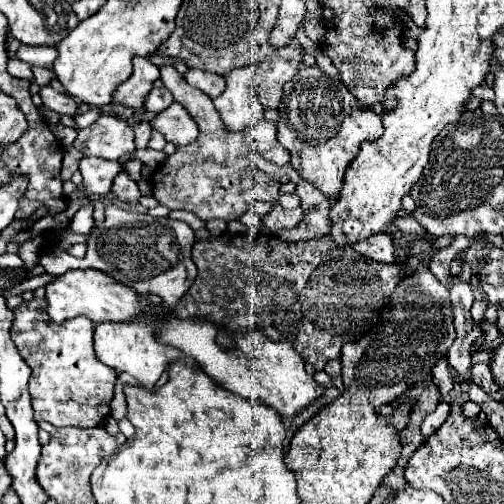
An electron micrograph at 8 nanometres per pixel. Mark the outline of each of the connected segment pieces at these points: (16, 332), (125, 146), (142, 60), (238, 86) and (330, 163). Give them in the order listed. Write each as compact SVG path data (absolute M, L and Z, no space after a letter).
M31 299L29 303L19 305L13 313L11 339L33 369L29 393L35 421L49 421L55 427L99 427L111 413L117 371L95 357L93 321L87 317L75 317L57 325L47 315L45 299Z
M101 115L91 127L79 131L73 145L83 155L121 159L135 149L133 139L133 127L127 121L113 115Z
M133 57L133 75L117 87L113 101L131 109L141 109L155 79L159 79L159 67L151 63L151 57Z
M253 65L231 69L225 75L227 87L217 99L213 99L213 105L221 113L221 119L227 129L243 131L249 125L263 119L263 105L257 99L253 77Z
M305 63L299 65L299 71L293 75L293 81L287 81L281 95L281 105L277 107L279 121L277 121L277 139L279 143L291 153L291 167L309 183L313 183L321 193L329 199L337 197L343 185L343 173L349 163L359 153L359 145L363 141L375 141L383 133L381 115L377 115L371 107L363 105L353 97L353 93L345 87L339 77L329 77L319 67L307 67Z

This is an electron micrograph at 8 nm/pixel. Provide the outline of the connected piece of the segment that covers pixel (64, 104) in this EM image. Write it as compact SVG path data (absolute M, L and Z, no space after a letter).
M43 85L39 91L39 97L47 109L57 111L61 115L75 115L77 111L77 103L73 101L73 97L55 91L51 85Z

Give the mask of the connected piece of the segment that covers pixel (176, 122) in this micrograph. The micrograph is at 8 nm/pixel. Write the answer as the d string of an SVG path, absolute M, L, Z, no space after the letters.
M171 103L167 109L157 113L151 119L151 127L161 131L165 139L175 145L189 145L199 135L197 123L191 119L189 111L179 103Z

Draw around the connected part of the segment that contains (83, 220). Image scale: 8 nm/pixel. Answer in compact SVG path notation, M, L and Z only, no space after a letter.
M91 203L83 205L83 207L73 215L73 219L69 221L69 229L71 229L73 233L85 233L85 235L93 229L93 205L91 205Z

